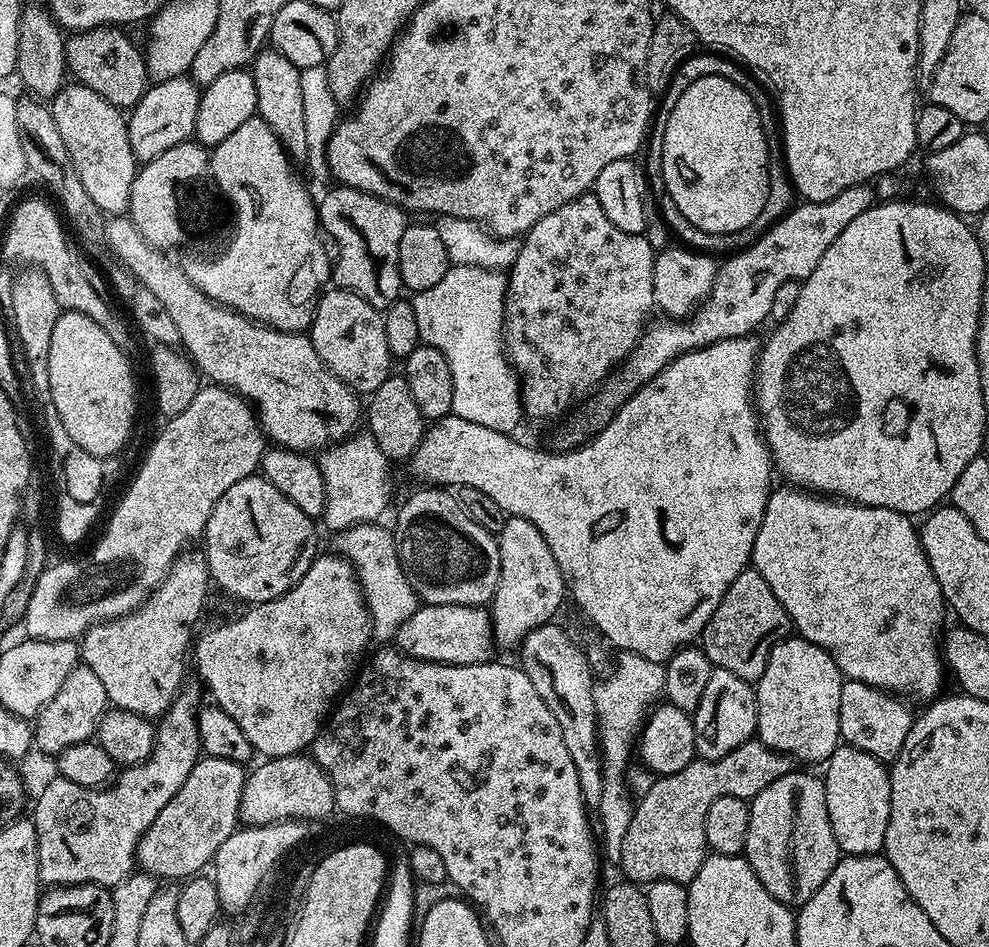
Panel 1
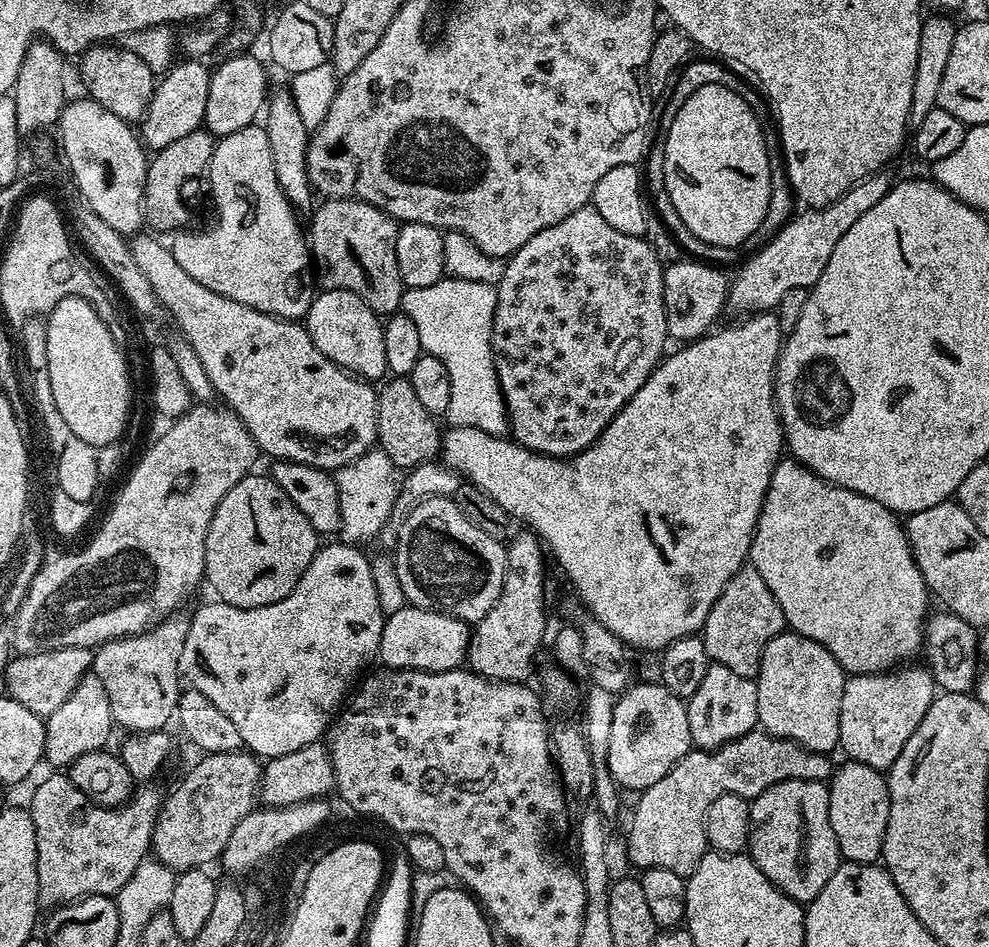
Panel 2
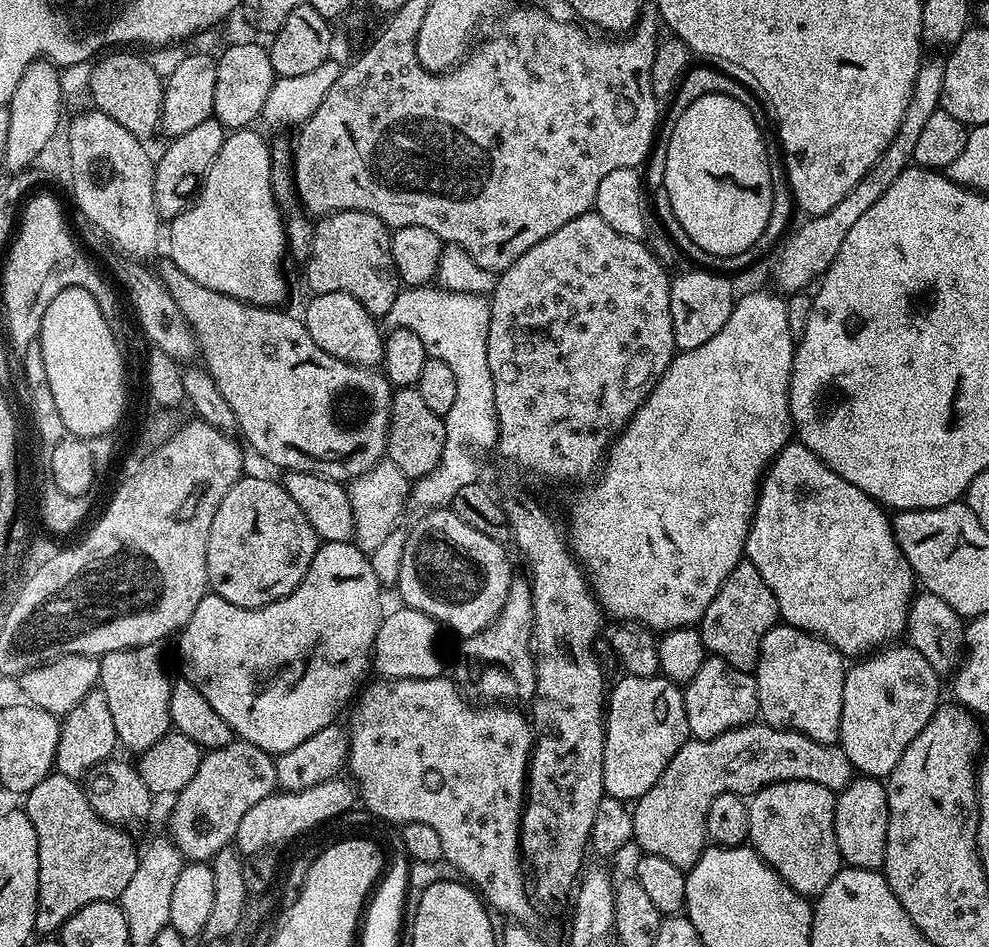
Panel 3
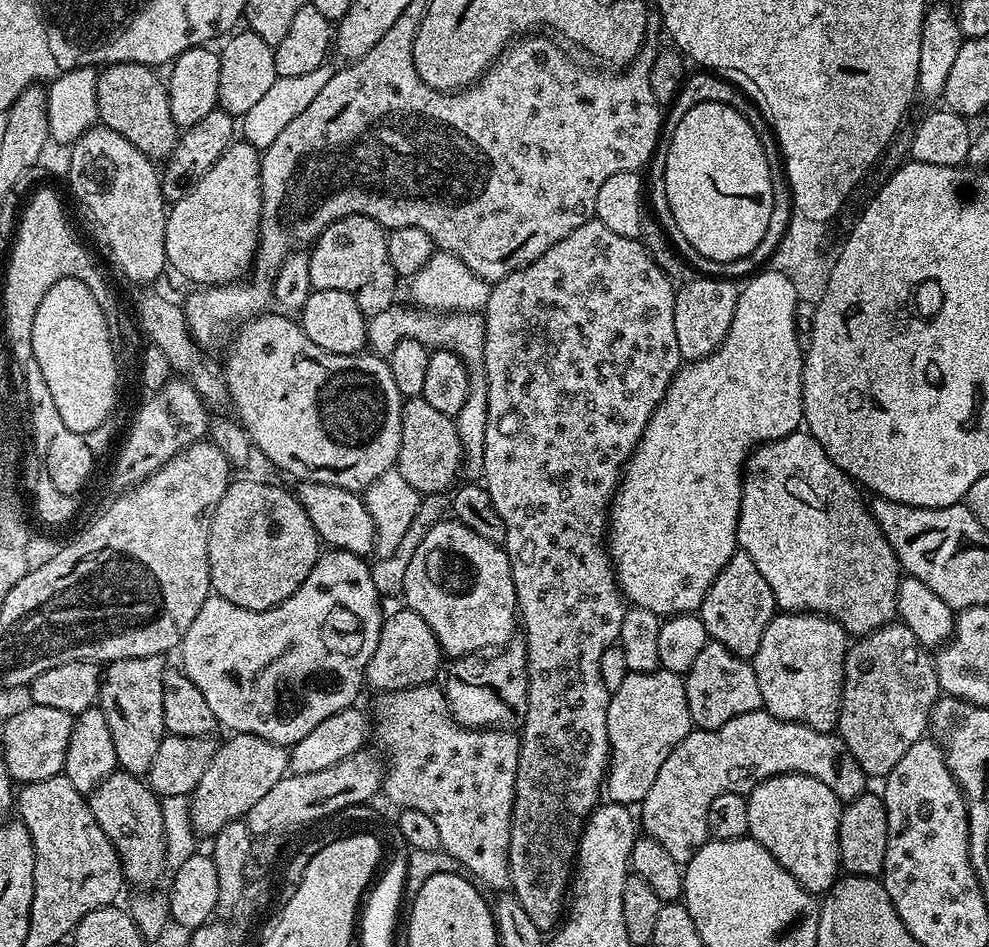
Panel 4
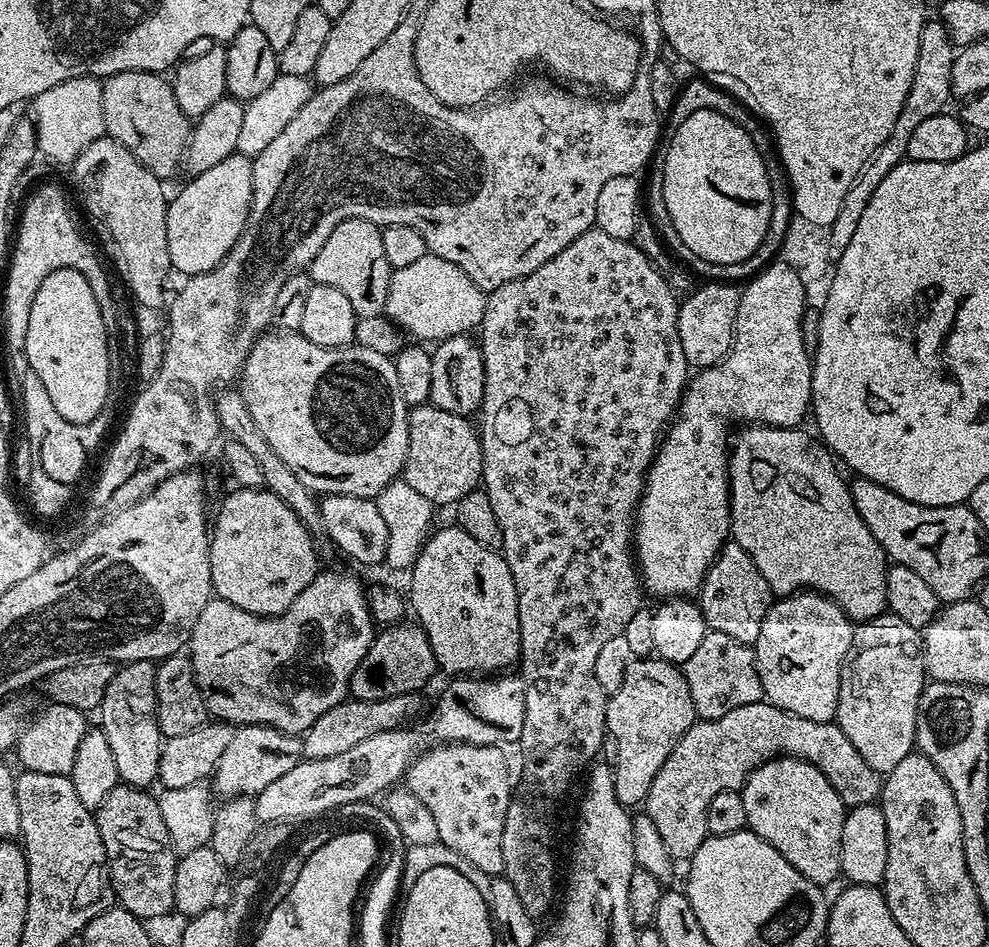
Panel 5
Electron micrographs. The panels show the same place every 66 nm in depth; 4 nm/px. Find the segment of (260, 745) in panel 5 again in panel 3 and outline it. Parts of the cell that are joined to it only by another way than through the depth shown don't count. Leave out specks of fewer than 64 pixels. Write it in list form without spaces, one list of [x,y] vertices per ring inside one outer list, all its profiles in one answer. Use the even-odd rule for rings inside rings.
[[[239,738],[221,748],[205,751],[200,757],[198,774],[175,797],[172,821],[167,831],[185,861],[208,862],[218,850],[229,847],[236,839],[238,822],[250,806],[277,791],[276,761],[273,753]]]

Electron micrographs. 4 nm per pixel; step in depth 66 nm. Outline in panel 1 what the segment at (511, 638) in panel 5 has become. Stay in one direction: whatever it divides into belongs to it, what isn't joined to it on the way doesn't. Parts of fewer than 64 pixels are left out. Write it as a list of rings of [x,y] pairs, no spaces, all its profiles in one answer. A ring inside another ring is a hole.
[[[424,486],[421,492],[416,492],[400,509],[396,512],[396,528],[394,527],[394,535],[396,538],[396,553],[400,559],[402,570],[406,574],[406,578],[410,582],[410,586],[416,592],[417,597],[424,604],[437,604],[438,606],[470,606],[478,608],[487,605],[491,601],[493,594],[498,586],[498,574],[500,573],[500,555],[498,554],[498,546],[496,545],[497,537],[491,532],[487,532],[482,526],[478,526],[478,522],[474,522],[464,513],[462,506],[458,506],[455,495],[451,491],[445,490],[440,486]]]

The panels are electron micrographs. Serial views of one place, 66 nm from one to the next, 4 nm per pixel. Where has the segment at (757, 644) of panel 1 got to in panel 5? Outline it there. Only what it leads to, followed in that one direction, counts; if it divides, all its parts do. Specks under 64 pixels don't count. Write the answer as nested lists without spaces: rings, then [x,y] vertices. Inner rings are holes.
[[[735,542],[725,543],[721,548],[698,593],[700,612],[709,629],[749,646],[755,645],[758,630],[762,630],[762,618],[766,618],[773,599],[766,578],[758,574],[758,566],[754,566],[750,554]]]

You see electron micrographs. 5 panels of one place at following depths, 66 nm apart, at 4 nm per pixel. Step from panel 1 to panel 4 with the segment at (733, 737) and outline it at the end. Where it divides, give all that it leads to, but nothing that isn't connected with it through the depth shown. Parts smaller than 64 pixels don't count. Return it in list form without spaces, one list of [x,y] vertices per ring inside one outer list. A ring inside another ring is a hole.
[[[710,642],[702,646],[702,654],[694,658],[694,666],[683,677],[684,689],[686,690],[686,702],[690,706],[690,718],[696,728],[717,728],[730,718],[738,718],[738,714],[750,714],[763,709],[764,699],[762,690],[758,690],[758,678],[754,674],[751,663],[743,656],[735,656],[726,646]]]

